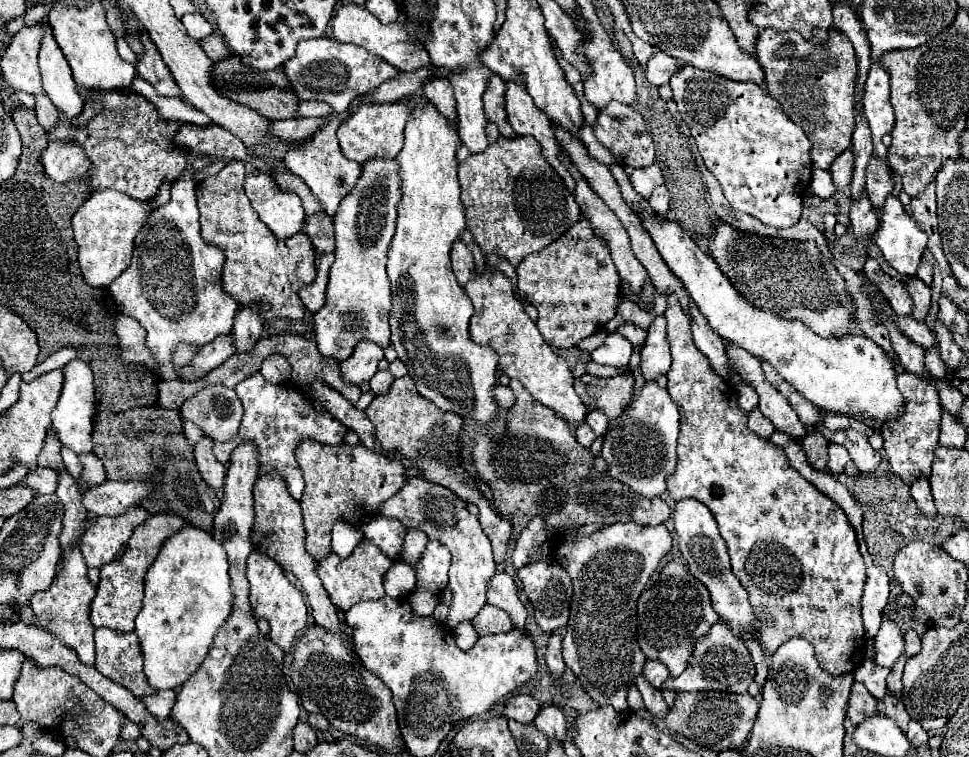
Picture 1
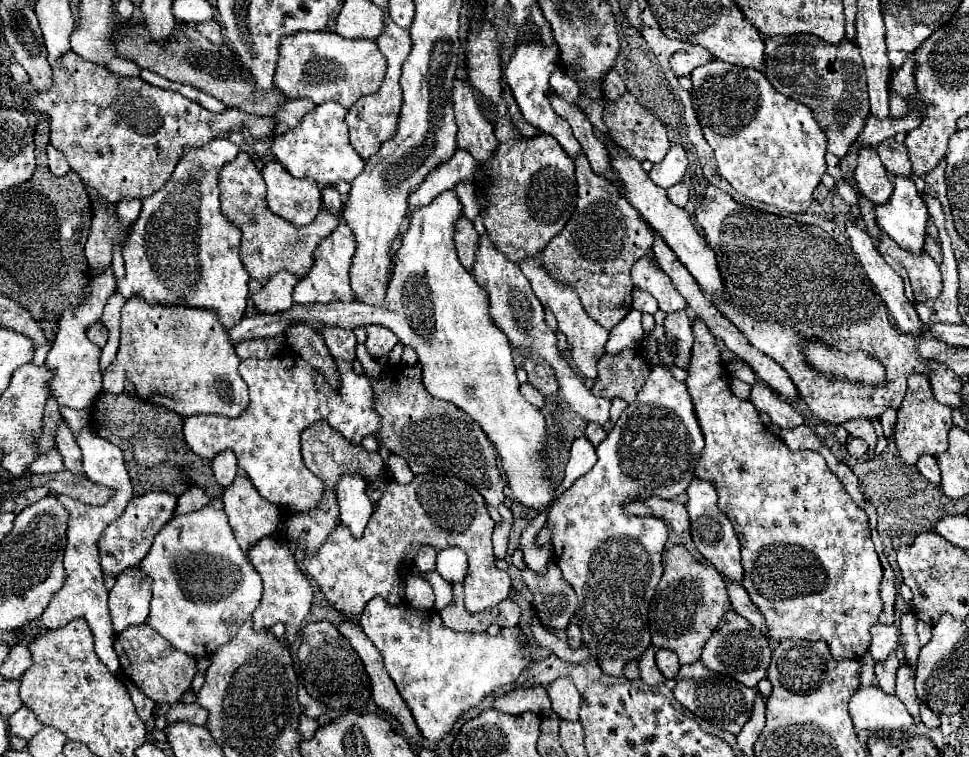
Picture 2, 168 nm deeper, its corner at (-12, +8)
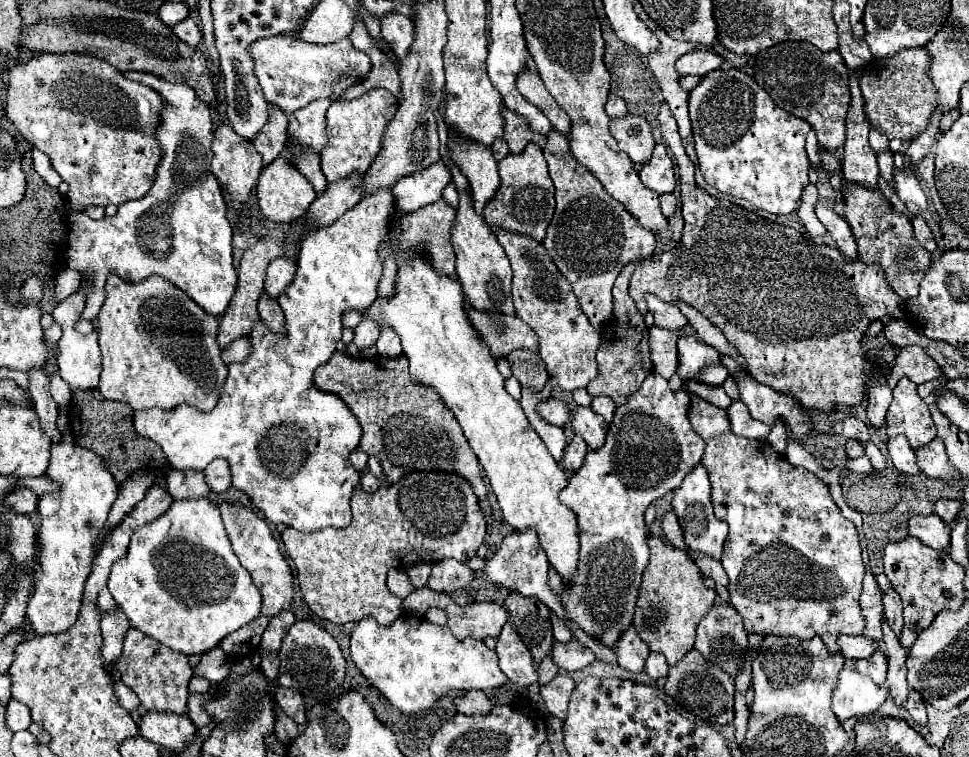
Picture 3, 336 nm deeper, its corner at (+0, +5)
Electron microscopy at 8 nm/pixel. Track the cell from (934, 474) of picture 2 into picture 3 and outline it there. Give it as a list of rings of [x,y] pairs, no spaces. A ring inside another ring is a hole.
[[[896,437],[892,441],[888,441],[888,453],[890,453],[890,459],[894,463],[894,467],[900,471],[900,473],[906,473],[906,475],[916,475],[920,469],[916,465],[916,457],[914,457],[914,451],[910,449],[908,441],[904,437]]]

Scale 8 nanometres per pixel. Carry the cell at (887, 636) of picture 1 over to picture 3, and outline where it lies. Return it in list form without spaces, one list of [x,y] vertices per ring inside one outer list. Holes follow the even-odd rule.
[[[840,635],[838,645],[840,645],[842,655],[846,659],[864,659],[864,657],[870,657],[874,653],[874,649],[876,649],[874,641],[864,637],[864,635],[856,635],[856,637]]]

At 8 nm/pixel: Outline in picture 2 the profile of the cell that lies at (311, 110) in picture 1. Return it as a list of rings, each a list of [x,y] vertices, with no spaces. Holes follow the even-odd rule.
[[[306,98],[300,100],[288,100],[282,106],[278,106],[278,112],[274,114],[276,118],[276,128],[274,128],[274,136],[278,134],[286,134],[288,130],[296,128],[300,118],[304,118],[304,114],[308,114],[310,110],[314,110],[316,104],[308,102]]]

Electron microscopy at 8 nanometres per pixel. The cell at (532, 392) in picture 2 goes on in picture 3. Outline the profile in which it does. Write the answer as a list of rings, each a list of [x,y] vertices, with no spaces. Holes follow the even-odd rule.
[[[556,399],[540,401],[540,403],[536,405],[536,413],[538,413],[544,421],[548,421],[548,423],[552,423],[552,425],[558,425],[558,427],[562,427],[562,425],[570,419],[568,407],[566,407],[562,401],[556,401]]]

